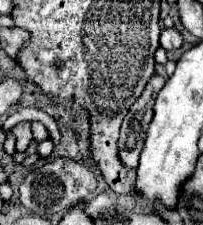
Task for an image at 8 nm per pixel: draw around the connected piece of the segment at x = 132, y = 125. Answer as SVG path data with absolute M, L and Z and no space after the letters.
M153 74L149 84L145 86L143 94L137 98L137 102L131 106L127 118L123 120L121 126L121 136L119 136L119 160L125 164L125 168L133 170L139 164L139 152L145 144L147 128L153 118L153 104L163 88L165 78Z

